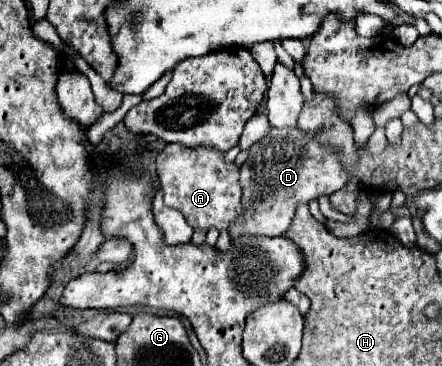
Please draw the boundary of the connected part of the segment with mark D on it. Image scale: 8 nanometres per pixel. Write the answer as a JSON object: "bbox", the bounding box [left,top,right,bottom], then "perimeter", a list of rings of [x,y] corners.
{"bbox":[231,129,351,239],"perimeter":[[[271,129],[267,137],[251,145],[249,157],[241,167],[243,207],[245,217],[237,219],[231,227],[231,239],[243,235],[279,237],[283,235],[293,219],[299,203],[309,203],[319,195],[331,195],[339,191],[351,177],[333,149],[325,149],[313,139],[305,137],[299,129]]]}

